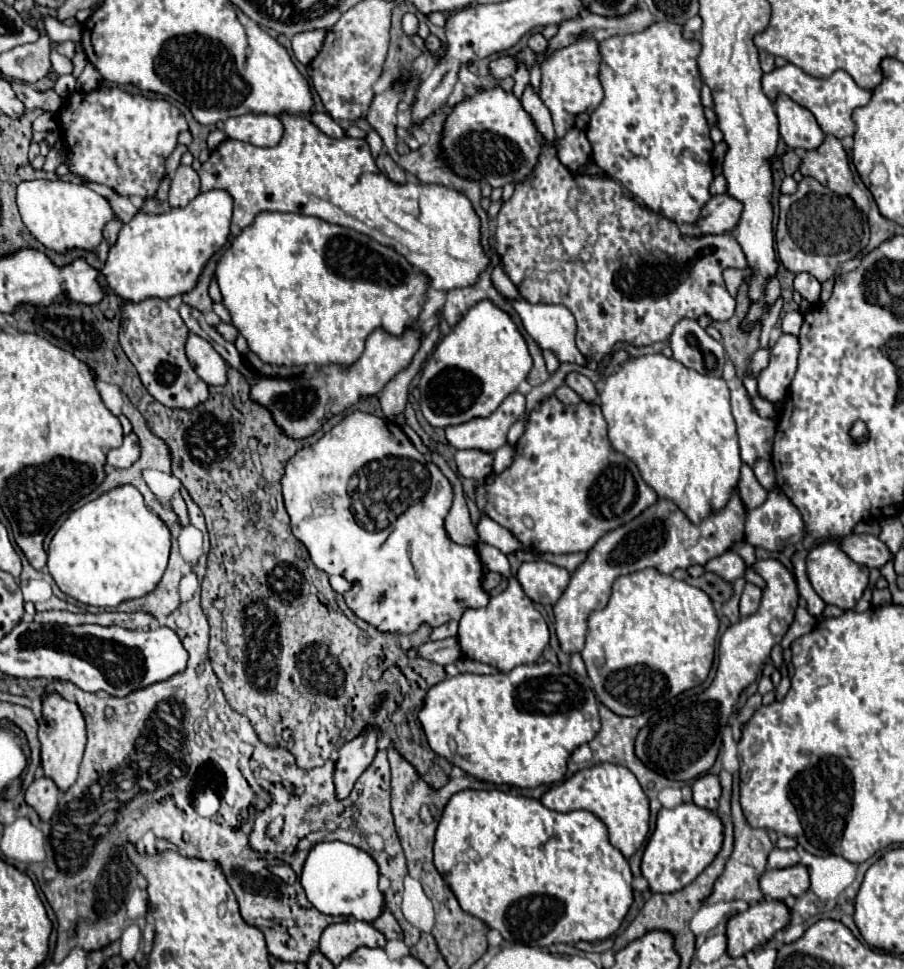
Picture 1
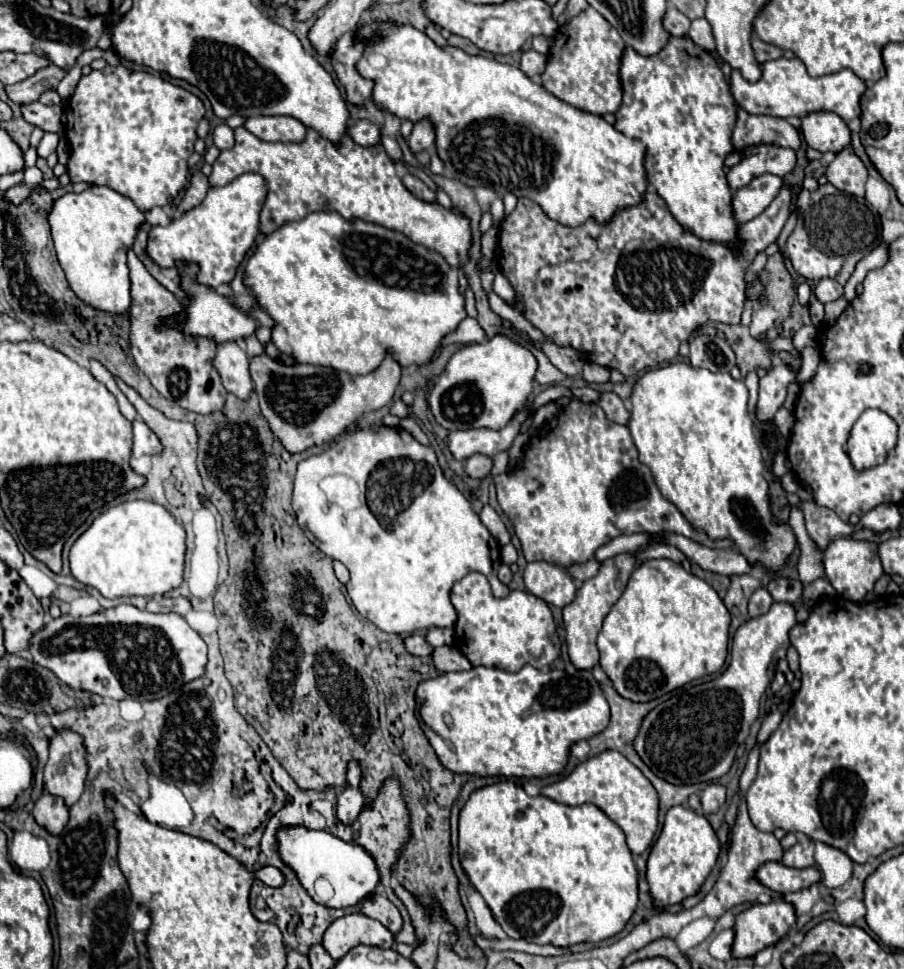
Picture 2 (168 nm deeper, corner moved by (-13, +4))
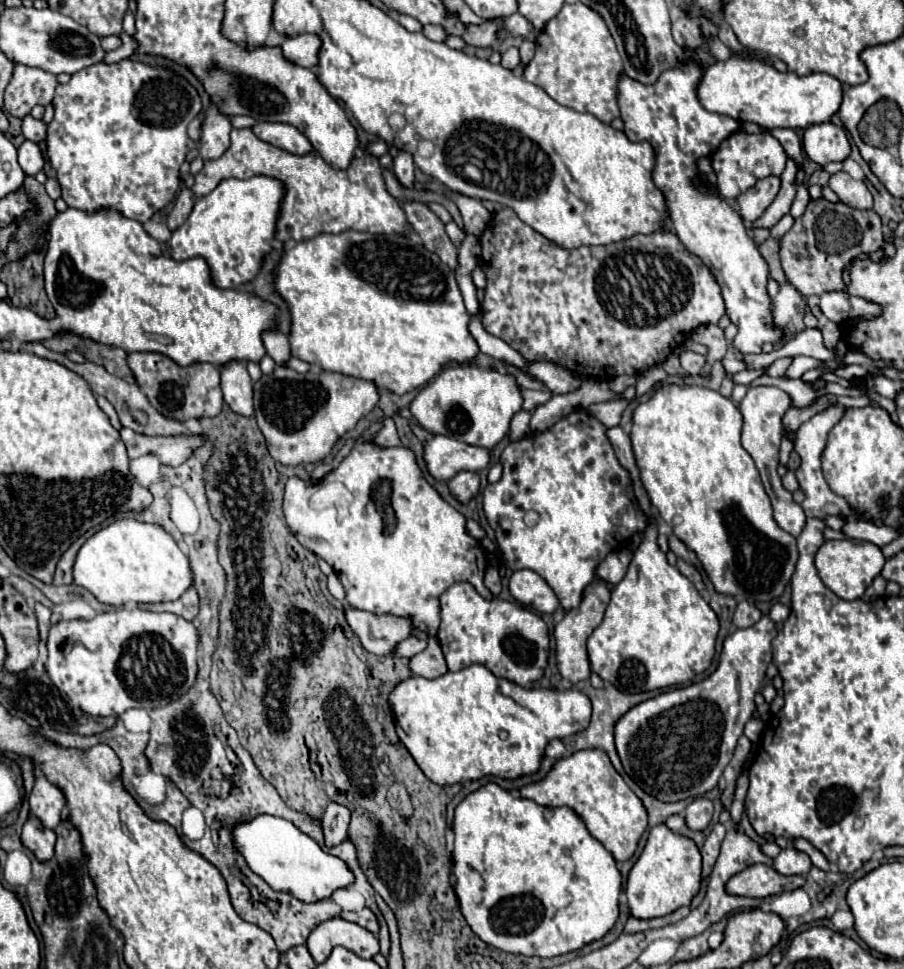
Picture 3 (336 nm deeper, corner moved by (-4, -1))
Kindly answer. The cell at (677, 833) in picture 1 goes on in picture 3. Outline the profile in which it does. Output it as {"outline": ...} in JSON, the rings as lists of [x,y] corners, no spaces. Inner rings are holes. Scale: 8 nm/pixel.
{"outline":[[[665,823],[651,829],[647,845],[639,855],[637,863],[627,877],[627,897],[631,915],[637,919],[651,919],[671,915],[691,899],[701,889],[701,851],[693,839],[671,831]]]}

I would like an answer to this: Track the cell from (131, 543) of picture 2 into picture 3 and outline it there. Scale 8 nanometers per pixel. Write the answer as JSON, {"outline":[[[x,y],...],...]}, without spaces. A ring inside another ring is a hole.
{"outline":[[[129,517],[99,529],[81,545],[73,563],[73,583],[91,591],[101,603],[117,607],[125,603],[175,601],[191,587],[193,577],[187,555],[161,525]]]}

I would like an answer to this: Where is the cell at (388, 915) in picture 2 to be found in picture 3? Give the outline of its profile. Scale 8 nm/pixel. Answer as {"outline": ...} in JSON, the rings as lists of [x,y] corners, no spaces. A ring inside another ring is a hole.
{"outline":[[[365,907],[365,909],[363,909],[363,911],[359,911],[359,913],[343,911],[343,913],[341,913],[341,917],[343,917],[343,919],[347,919],[347,921],[355,921],[355,923],[363,925],[363,927],[365,927],[365,929],[369,929],[375,937],[379,935],[379,921],[377,921],[375,913],[373,913],[369,907]]]}

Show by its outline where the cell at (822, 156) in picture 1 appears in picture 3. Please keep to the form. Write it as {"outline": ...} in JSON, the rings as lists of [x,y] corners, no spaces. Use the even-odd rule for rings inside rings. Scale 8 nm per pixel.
{"outline":[[[839,171],[839,173],[831,175],[829,187],[849,207],[855,207],[855,209],[871,209],[873,207],[873,197],[871,197],[869,189],[865,187],[865,183],[863,181],[855,181],[845,171]]]}

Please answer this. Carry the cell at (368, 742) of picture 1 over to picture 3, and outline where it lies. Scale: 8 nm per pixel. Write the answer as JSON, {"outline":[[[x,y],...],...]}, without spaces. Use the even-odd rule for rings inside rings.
{"outline":[[[331,803],[325,813],[323,813],[323,833],[325,833],[325,843],[327,847],[333,847],[341,841],[347,839],[347,829],[349,829],[349,819],[351,813],[347,807],[339,805],[339,803]]]}

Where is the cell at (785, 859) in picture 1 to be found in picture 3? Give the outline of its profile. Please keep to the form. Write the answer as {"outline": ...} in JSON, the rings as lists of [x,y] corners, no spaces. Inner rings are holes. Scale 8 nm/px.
{"outline":[[[783,849],[775,857],[773,867],[781,875],[807,875],[811,869],[811,859],[797,849]]]}

